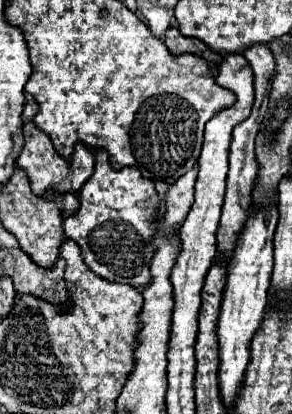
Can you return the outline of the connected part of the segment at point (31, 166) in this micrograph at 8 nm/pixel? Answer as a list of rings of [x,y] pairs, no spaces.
[[[28,101],[24,105],[24,111],[22,111],[24,149],[18,155],[16,165],[22,167],[28,173],[28,179],[32,183],[32,191],[36,195],[42,195],[46,189],[58,189],[58,191],[64,191],[64,193],[68,193],[68,191],[70,193],[78,193],[80,187],[86,183],[86,179],[90,179],[90,175],[94,171],[94,155],[92,155],[92,151],[82,147],[82,143],[78,143],[78,147],[74,147],[72,157],[70,159],[62,159],[62,155],[58,155],[54,151],[50,137],[34,125],[34,115],[36,113],[38,113],[38,103],[36,101]]]

